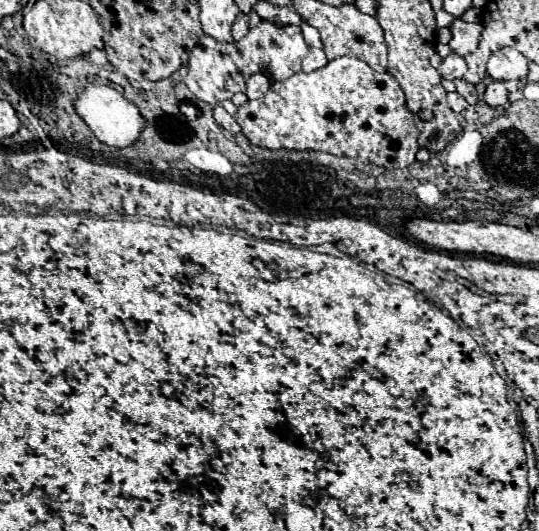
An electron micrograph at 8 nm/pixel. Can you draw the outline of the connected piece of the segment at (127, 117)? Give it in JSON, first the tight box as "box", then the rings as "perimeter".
{"box":[74,83,146,149],"perimeter":[[[88,83],[84,89],[80,89],[74,99],[74,111],[90,127],[96,139],[108,147],[116,147],[116,149],[130,147],[138,141],[140,133],[146,129],[146,119],[140,115],[140,107],[108,85]]]}

